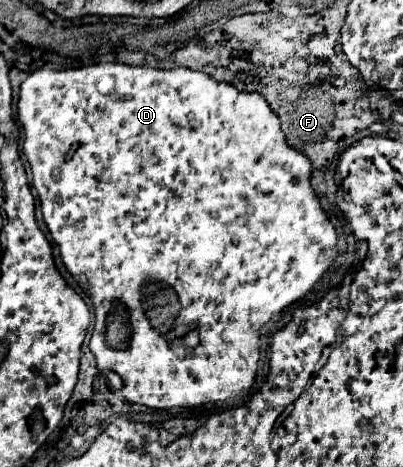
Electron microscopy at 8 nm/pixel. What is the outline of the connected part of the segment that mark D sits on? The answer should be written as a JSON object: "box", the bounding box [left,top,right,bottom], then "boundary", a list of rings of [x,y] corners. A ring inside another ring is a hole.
{"box":[18,62,336,410],"boundary":[[[99,62],[94,63],[92,66],[84,66],[84,68],[70,68],[70,70],[36,70],[32,72],[24,82],[22,82],[22,88],[20,88],[20,100],[18,100],[18,118],[24,126],[24,134],[26,134],[26,140],[24,140],[24,154],[32,166],[32,176],[34,176],[34,188],[38,190],[38,198],[40,198],[40,208],[42,208],[42,214],[44,214],[44,222],[50,230],[50,236],[52,240],[58,244],[60,248],[60,254],[62,254],[62,262],[64,266],[68,268],[68,272],[72,276],[80,276],[80,274],[86,274],[88,278],[88,290],[90,290],[90,300],[94,304],[94,314],[96,314],[96,324],[94,324],[94,332],[92,332],[92,340],[90,340],[90,350],[94,352],[96,356],[96,362],[98,362],[98,370],[114,370],[122,376],[124,380],[124,388],[122,388],[122,398],[126,398],[128,402],[136,402],[136,404],[144,404],[144,406],[150,406],[150,408],[158,408],[158,410],[170,410],[170,408],[178,408],[178,406],[184,406],[184,408],[192,408],[192,406],[200,406],[200,404],[208,404],[208,402],[224,402],[224,400],[230,400],[234,396],[238,396],[240,392],[244,392],[246,388],[250,388],[254,384],[254,374],[256,374],[256,362],[258,362],[258,340],[260,340],[260,328],[274,316],[278,314],[280,310],[284,310],[286,306],[290,306],[292,302],[296,302],[298,298],[302,298],[318,280],[320,276],[324,274],[324,270],[330,266],[330,260],[332,260],[332,248],[336,246],[336,230],[334,226],[330,224],[330,220],[326,218],[324,210],[320,208],[320,202],[310,186],[310,160],[290,148],[282,136],[282,130],[280,130],[280,120],[276,116],[276,112],[268,106],[268,102],[264,100],[262,94],[258,92],[240,92],[236,90],[234,86],[230,84],[224,84],[224,82],[216,82],[212,80],[210,76],[206,76],[204,72],[196,72],[196,70],[188,70],[188,68],[172,68],[172,70],[154,70],[154,68],[144,68],[144,66],[128,66],[128,64],[118,62]],[[114,304],[124,304],[126,310],[128,310],[128,324],[132,328],[132,334],[130,334],[130,344],[126,348],[120,348],[120,350],[112,350],[108,344],[106,344],[106,318],[108,314],[112,312]],[[192,328],[198,328],[198,340],[194,340],[192,334],[188,334]]]}

